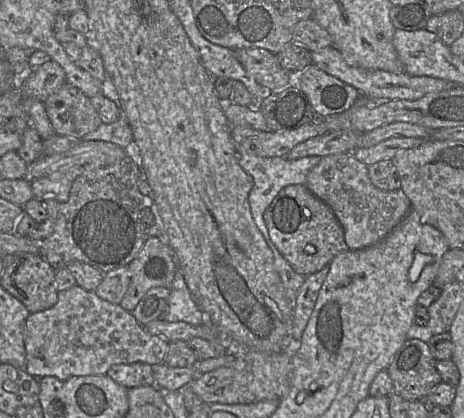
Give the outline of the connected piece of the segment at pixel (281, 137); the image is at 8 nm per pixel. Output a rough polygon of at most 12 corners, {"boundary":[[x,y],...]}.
{"boundary":[[322,118],[296,129],[231,126],[237,154],[285,157],[328,133]]}

